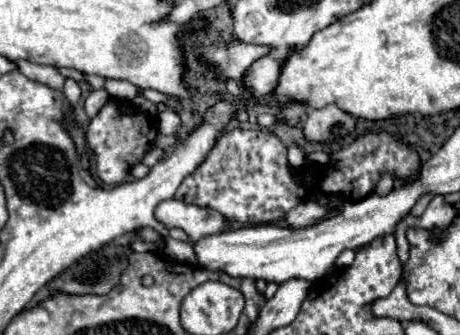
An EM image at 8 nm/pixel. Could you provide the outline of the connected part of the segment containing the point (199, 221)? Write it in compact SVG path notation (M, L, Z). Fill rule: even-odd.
M181 200L159 202L155 208L155 218L165 228L185 230L191 242L197 242L203 236L211 236L227 230L227 220L219 212L185 204Z

